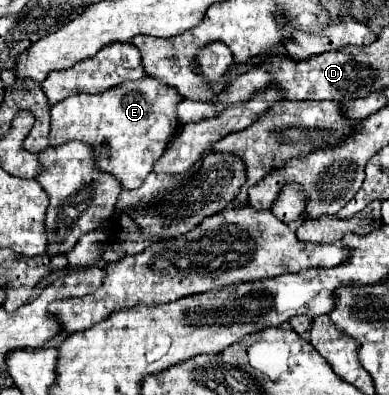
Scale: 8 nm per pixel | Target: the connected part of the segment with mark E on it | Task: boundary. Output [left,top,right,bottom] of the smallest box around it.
[49,77,183,189]

